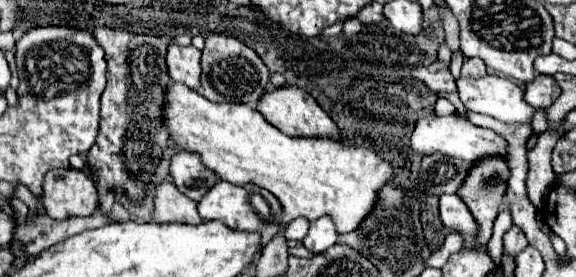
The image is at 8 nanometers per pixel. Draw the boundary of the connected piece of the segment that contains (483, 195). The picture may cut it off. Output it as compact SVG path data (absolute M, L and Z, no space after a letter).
M509 156L505 160L501 158L487 158L487 162L473 162L471 170L467 172L467 178L463 180L463 186L457 190L459 198L467 204L473 218L479 224L479 244L487 244L493 232L493 222L497 214L503 208L503 198L507 192L507 178L509 178Z

